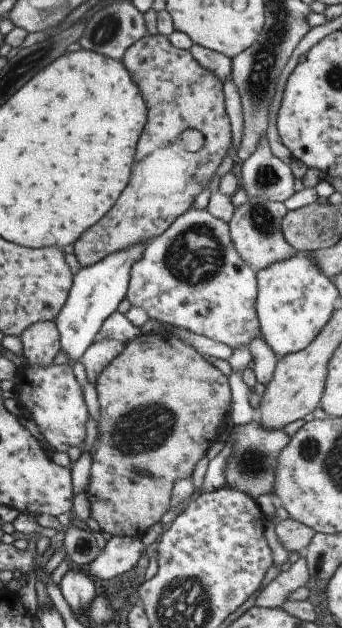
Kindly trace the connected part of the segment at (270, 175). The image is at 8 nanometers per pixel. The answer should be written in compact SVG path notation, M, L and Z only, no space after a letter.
M266 138L259 140L254 153L240 164L240 185L247 198L283 202L293 193L292 171L289 166L274 157Z

